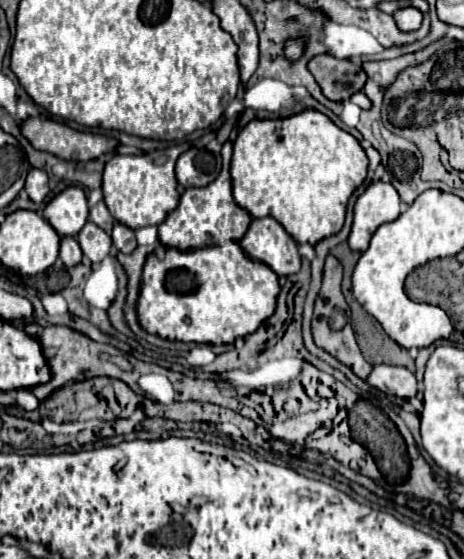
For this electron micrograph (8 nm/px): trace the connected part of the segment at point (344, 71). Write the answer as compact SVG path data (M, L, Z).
M321 54L309 62L309 70L319 82L323 94L333 102L349 100L359 92L365 82L365 70L351 60L339 60L329 54Z

